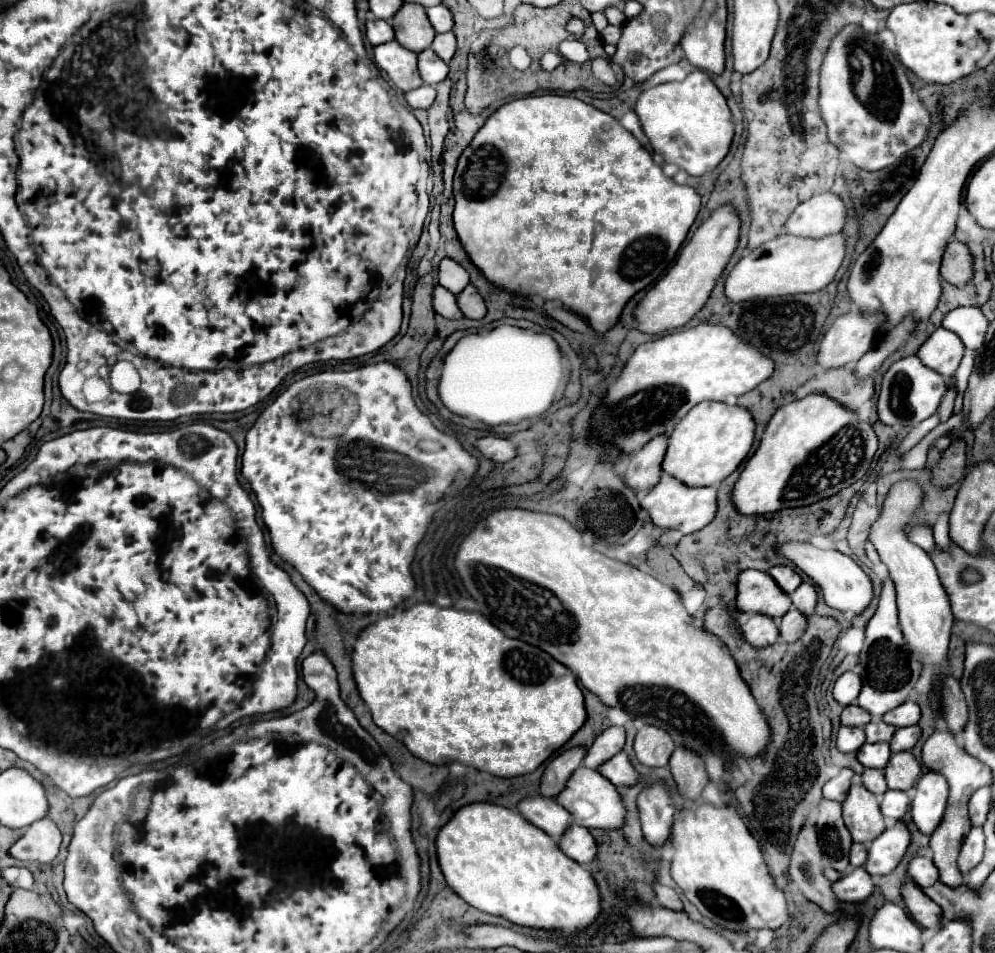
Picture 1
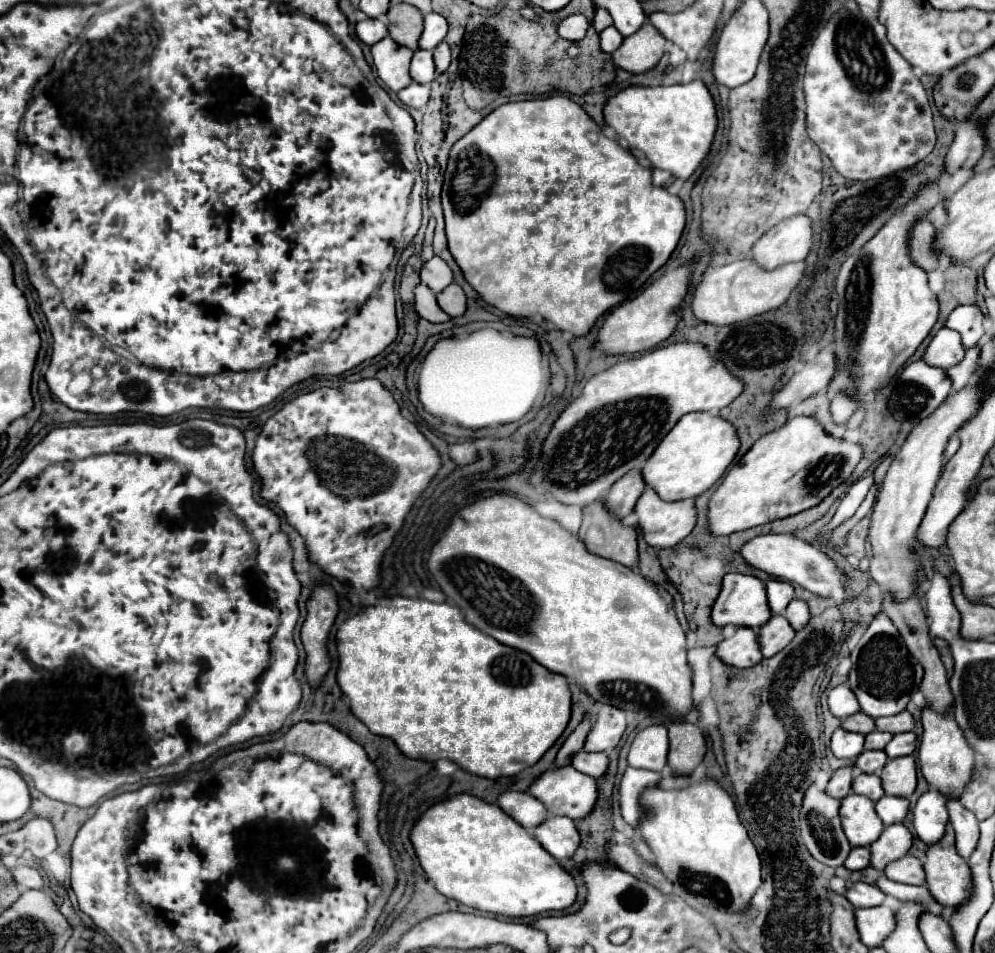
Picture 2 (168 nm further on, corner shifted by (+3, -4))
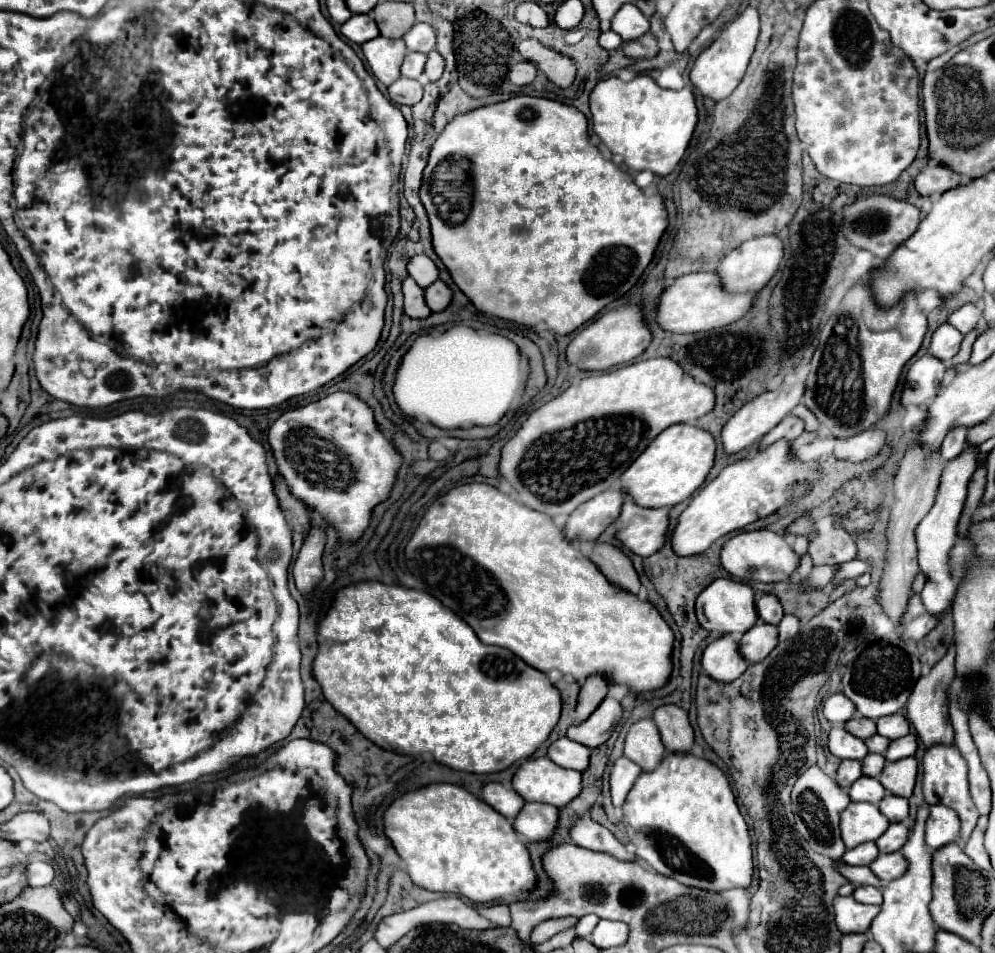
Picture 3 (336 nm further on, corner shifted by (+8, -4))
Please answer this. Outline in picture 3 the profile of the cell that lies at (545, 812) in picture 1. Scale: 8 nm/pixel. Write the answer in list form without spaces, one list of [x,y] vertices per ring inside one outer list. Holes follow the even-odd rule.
[[[487,783],[483,787],[481,799],[485,803],[489,803],[495,811],[499,811],[503,817],[511,819],[511,821],[515,819],[515,815],[519,815],[519,811],[525,805],[525,801],[519,797],[519,793],[515,789],[503,787],[501,783]]]

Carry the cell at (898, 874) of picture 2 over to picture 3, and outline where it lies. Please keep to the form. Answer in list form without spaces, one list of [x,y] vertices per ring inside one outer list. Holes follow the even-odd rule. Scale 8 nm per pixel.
[[[899,850],[895,851],[895,853],[889,853],[889,855],[879,855],[869,867],[871,867],[871,871],[873,871],[883,883],[889,883],[891,879],[899,879],[899,877],[907,871],[909,863],[907,863],[907,859],[903,857],[901,850]]]

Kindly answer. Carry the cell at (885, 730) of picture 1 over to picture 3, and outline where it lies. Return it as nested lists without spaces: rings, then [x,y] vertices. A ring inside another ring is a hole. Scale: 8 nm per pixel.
[[[873,735],[873,737],[869,737],[869,739],[865,741],[865,745],[867,745],[867,749],[869,749],[871,753],[885,753],[885,749],[889,747],[889,739],[885,739],[885,737],[881,737],[881,735]]]

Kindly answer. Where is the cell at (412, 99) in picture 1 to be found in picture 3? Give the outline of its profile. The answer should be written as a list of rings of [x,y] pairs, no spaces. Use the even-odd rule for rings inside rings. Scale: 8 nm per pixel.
[[[401,77],[399,81],[395,81],[389,87],[389,97],[397,105],[409,105],[409,107],[413,107],[421,99],[421,95],[423,95],[423,87],[415,79]]]

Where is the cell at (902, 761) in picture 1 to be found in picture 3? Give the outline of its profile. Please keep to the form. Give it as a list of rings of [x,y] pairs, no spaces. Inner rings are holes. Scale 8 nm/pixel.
[[[905,757],[893,763],[885,763],[879,781],[891,793],[899,797],[911,797],[917,777],[917,761],[915,757]]]

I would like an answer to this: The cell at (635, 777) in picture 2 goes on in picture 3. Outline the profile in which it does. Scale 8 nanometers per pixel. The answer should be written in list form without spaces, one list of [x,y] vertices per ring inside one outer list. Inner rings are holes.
[[[625,757],[615,761],[615,765],[611,769],[611,781],[609,781],[615,809],[621,809],[621,805],[623,805],[623,801],[625,801],[625,797],[627,797],[629,789],[633,787],[639,773],[641,773],[641,769],[633,761],[629,761]]]

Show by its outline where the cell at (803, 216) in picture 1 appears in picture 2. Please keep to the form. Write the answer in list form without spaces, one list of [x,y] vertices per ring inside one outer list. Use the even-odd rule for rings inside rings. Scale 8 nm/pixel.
[[[794,215],[758,239],[752,245],[750,259],[764,271],[772,271],[784,263],[804,261],[812,241],[812,221],[806,215]]]

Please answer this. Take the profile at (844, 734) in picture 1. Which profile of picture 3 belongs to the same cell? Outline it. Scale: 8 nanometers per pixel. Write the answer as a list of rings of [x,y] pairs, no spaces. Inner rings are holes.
[[[835,725],[829,731],[829,751],[839,759],[863,759],[867,755],[867,747],[861,739],[847,733],[841,725]]]

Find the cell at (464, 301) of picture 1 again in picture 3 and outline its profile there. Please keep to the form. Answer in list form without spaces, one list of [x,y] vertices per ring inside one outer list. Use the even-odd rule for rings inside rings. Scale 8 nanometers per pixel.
[[[437,281],[425,289],[425,301],[431,307],[431,311],[443,311],[445,307],[449,307],[451,299],[453,291],[443,281]]]

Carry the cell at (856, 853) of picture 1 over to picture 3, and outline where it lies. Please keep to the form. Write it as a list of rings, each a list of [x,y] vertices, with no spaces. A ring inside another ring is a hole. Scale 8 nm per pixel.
[[[871,841],[871,843],[863,843],[863,845],[855,847],[855,849],[845,851],[843,861],[847,865],[871,865],[877,859],[877,855],[879,855],[879,851],[877,851],[875,843]]]

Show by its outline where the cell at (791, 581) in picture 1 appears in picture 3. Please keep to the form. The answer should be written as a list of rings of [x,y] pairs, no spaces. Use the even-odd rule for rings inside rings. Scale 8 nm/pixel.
[[[765,593],[757,599],[757,613],[761,617],[761,621],[767,621],[771,625],[779,625],[781,617],[783,617],[783,607],[777,595],[773,593]]]

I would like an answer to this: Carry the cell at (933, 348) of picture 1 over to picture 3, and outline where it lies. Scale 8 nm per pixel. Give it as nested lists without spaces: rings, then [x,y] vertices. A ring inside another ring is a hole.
[[[943,323],[935,333],[933,333],[933,339],[931,339],[931,347],[929,347],[929,353],[945,363],[949,363],[959,347],[961,347],[961,341],[963,341],[963,335],[951,327],[949,323]]]

